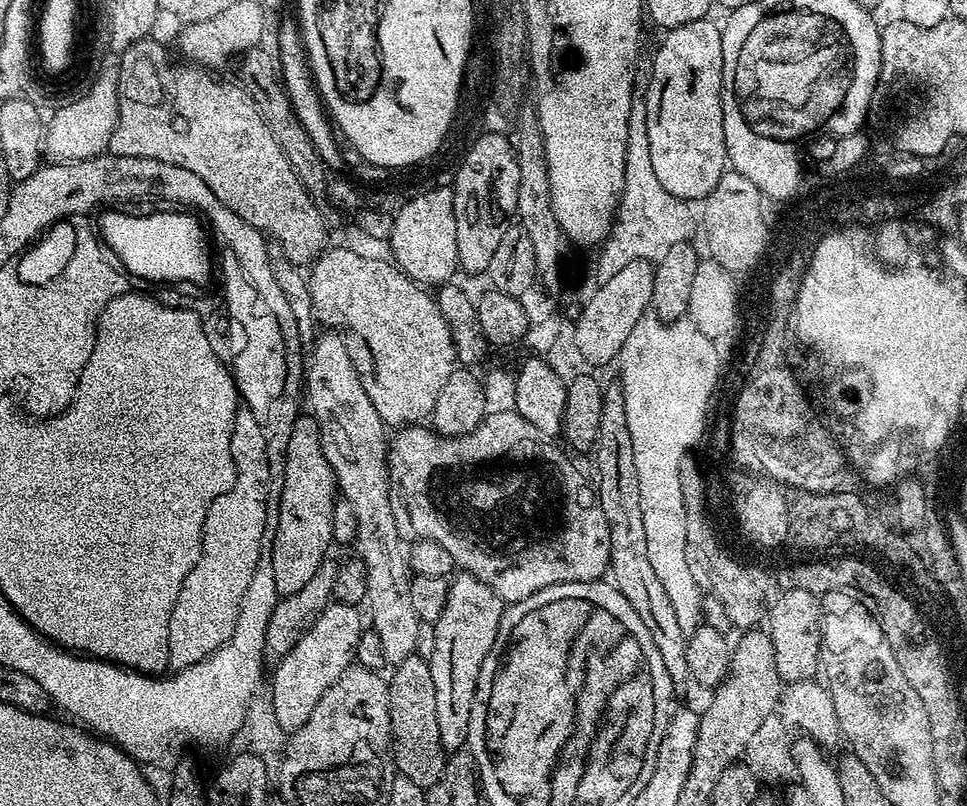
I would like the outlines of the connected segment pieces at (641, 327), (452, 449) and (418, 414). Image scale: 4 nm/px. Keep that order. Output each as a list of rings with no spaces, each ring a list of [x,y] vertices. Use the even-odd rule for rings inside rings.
[[[645,314],[620,350],[620,378],[626,402],[626,426],[630,426],[630,442],[634,442],[634,466],[638,466],[638,490],[642,494],[642,522],[646,522],[646,551],[650,553],[650,566],[658,574],[666,595],[674,605],[678,626],[691,634],[702,622],[700,602],[702,589],[690,574],[686,562],[686,506],[682,500],[680,464],[700,439],[705,439],[704,419],[708,416],[708,399],[722,374],[717,341],[706,338],[698,326],[687,318],[664,323],[655,314]]]
[[[516,411],[508,413],[487,414],[479,426],[466,436],[441,436],[431,427],[404,426],[399,429],[396,437],[391,437],[386,448],[388,462],[388,486],[392,490],[392,509],[394,522],[398,526],[401,537],[405,541],[433,540],[446,550],[450,550],[450,558],[457,569],[477,576],[482,582],[490,585],[501,600],[508,604],[516,604],[522,598],[530,598],[538,590],[555,584],[569,584],[575,580],[599,581],[607,573],[611,565],[609,522],[602,513],[600,498],[591,483],[584,481],[584,476],[555,448],[553,441],[538,431],[526,418],[522,418]]]
[[[332,246],[311,265],[307,281],[317,321],[340,333],[350,354],[350,362],[354,362],[354,370],[358,370],[358,378],[362,378],[362,386],[366,394],[370,394],[370,402],[374,402],[374,410],[378,410],[385,425],[404,426],[409,422],[423,421],[420,420],[423,416],[424,419],[431,417],[438,393],[442,386],[446,386],[446,378],[450,378],[458,361],[450,328],[435,299],[429,293],[427,296],[424,293],[427,291],[400,271],[395,263],[385,260],[375,260],[348,248]]]

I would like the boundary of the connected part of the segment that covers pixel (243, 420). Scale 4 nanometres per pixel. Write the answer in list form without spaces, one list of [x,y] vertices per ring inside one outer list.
[[[237,407],[232,418],[230,434],[230,458],[236,477],[230,490],[226,490],[206,510],[206,518],[200,534],[200,558],[194,569],[183,579],[182,589],[175,599],[170,612],[170,624],[167,627],[167,664],[171,671],[188,669],[205,660],[229,640],[237,625],[238,610],[241,608],[242,596],[249,586],[254,570],[257,569],[261,556],[262,529],[266,526],[266,494],[268,493],[268,459],[266,458],[266,438],[263,423],[251,410]]]

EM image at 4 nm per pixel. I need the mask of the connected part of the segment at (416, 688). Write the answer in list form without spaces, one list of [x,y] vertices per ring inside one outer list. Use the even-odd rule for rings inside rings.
[[[415,654],[407,656],[400,664],[391,669],[388,680],[388,713],[390,714],[390,751],[395,771],[410,778],[424,789],[441,783],[444,778],[444,761],[446,753],[442,738],[438,738],[438,701],[434,699],[434,678],[430,674],[430,663]]]

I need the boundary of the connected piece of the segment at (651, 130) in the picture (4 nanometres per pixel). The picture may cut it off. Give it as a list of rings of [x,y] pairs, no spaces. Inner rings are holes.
[[[712,18],[671,29],[650,67],[646,93],[650,162],[658,182],[671,196],[689,202],[703,201],[726,171],[724,103],[720,101],[724,78],[721,31]]]

